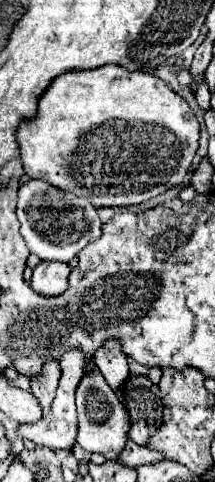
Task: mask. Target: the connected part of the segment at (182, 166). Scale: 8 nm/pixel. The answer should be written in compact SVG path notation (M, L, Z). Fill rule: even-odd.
M110 64L56 76L38 98L36 116L18 124L16 140L28 178L40 178L64 192L84 196L96 208L130 206L184 182L198 148L198 120L194 110L160 78Z

